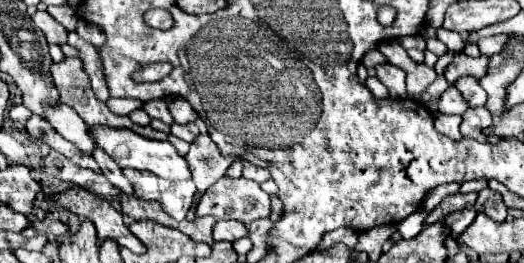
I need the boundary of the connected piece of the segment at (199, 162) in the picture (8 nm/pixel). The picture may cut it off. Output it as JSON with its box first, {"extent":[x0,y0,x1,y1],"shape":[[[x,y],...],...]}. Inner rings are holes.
{"extent":[185,134,235,198],"shape":[[[207,134],[199,136],[191,144],[191,150],[187,152],[185,158],[193,170],[197,198],[201,198],[211,184],[215,184],[221,176],[225,176],[225,170],[235,162],[235,156],[223,156]]]}

